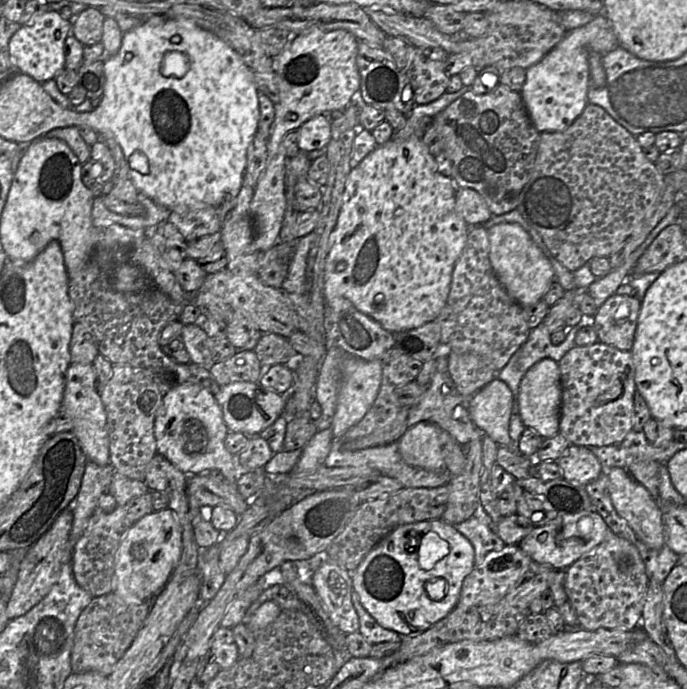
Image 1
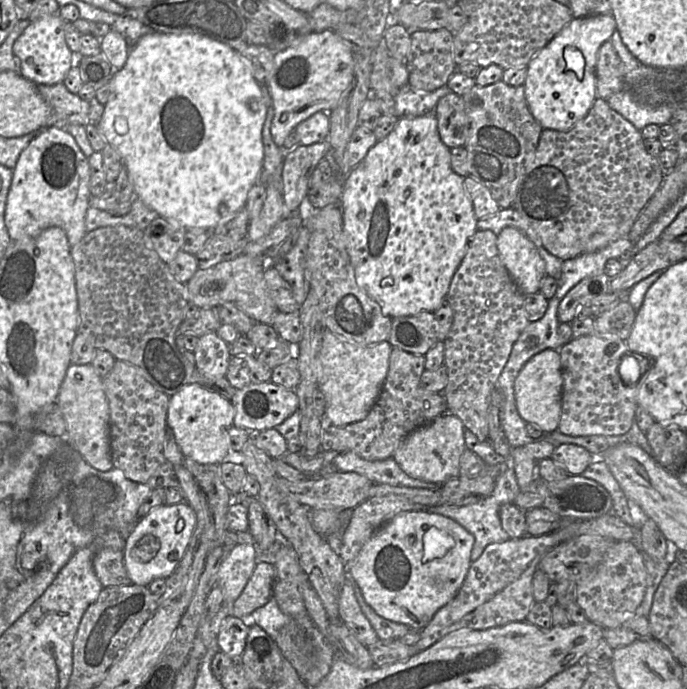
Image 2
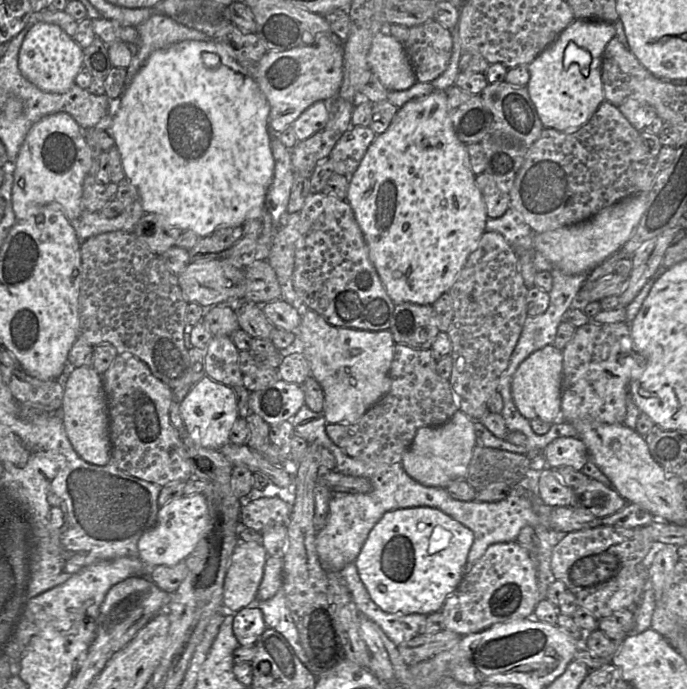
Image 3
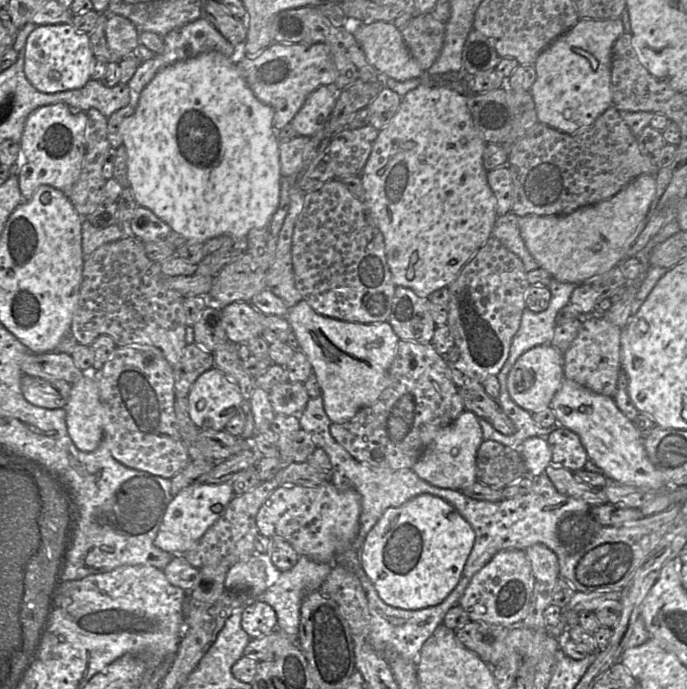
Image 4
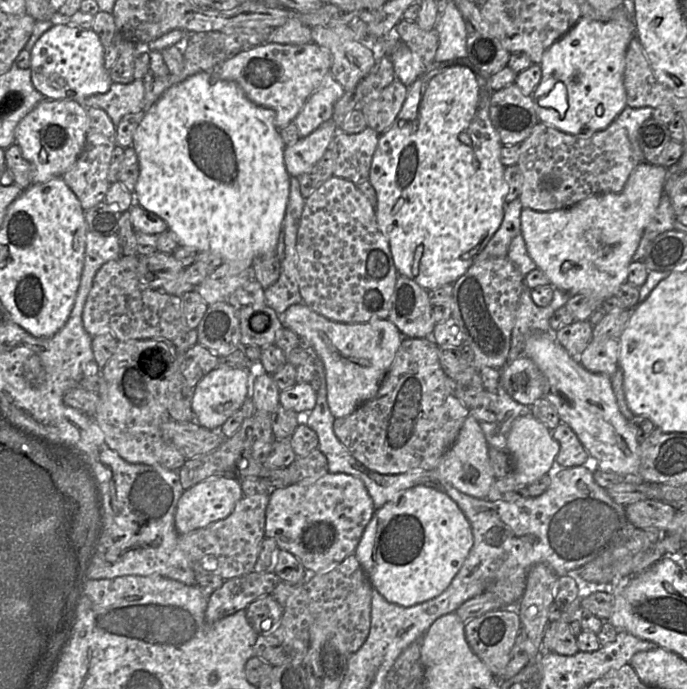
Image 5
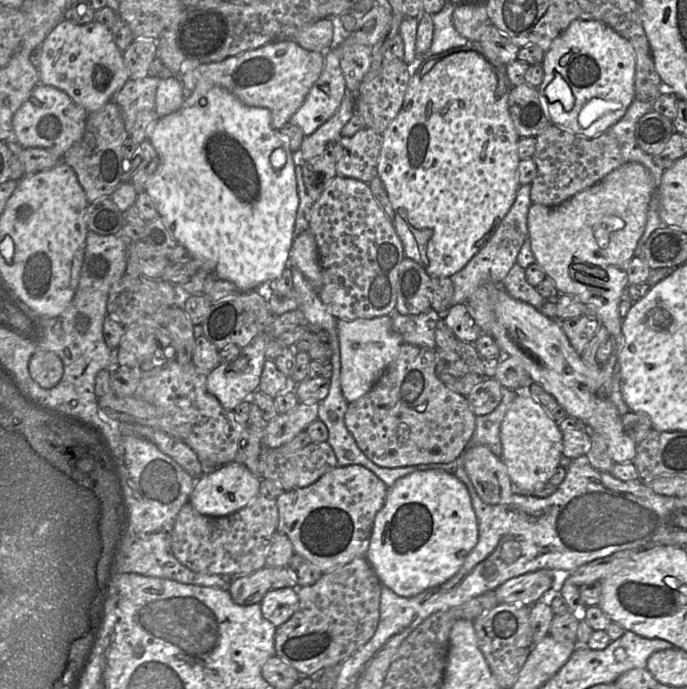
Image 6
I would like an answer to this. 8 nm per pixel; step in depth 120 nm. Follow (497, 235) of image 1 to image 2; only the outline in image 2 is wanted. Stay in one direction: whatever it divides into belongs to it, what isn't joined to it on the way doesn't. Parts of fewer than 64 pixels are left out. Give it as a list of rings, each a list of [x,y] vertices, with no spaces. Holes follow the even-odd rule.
[[[506,227],[497,235],[497,249],[520,292],[525,296],[539,292],[546,272],[535,245],[520,230]]]

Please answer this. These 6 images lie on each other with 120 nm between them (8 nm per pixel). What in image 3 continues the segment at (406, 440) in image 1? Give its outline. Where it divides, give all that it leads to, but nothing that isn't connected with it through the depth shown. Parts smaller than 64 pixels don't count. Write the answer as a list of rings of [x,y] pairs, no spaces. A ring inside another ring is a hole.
[[[457,411],[440,426],[419,428],[402,457],[401,466],[412,479],[425,486],[447,488],[451,483],[465,479],[476,446],[474,422],[465,413]]]

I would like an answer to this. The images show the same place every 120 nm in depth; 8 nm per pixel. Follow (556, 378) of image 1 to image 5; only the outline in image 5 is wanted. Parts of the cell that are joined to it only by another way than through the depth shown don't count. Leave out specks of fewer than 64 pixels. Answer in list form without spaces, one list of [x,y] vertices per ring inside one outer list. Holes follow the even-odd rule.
[[[526,356],[501,368],[500,381],[507,394],[522,405],[530,407],[543,397],[543,376],[536,364]]]

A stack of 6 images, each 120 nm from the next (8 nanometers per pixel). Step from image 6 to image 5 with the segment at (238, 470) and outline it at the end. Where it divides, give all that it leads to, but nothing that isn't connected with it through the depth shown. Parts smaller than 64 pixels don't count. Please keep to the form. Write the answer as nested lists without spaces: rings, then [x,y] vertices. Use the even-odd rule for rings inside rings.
[[[213,477],[184,490],[175,513],[177,532],[186,534],[228,517],[243,496],[240,480],[235,477]]]

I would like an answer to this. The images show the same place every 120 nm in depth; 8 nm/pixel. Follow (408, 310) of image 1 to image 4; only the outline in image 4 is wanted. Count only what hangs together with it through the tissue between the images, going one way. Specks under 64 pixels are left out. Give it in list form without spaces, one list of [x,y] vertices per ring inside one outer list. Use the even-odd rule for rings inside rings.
[[[463,70],[428,78],[425,78],[423,74],[423,82],[402,98],[397,113],[385,128],[379,130],[371,154],[360,175],[364,188],[363,203],[378,229],[383,234],[387,264],[394,284],[396,286],[410,288],[422,297],[428,297],[432,292],[442,287],[449,287],[458,277],[464,265],[478,252],[489,237],[492,236],[492,230],[498,217],[496,213],[496,198],[487,182],[487,171],[483,166],[482,156],[486,142],[476,128],[468,107],[468,100],[471,94],[477,93],[471,92],[468,88],[466,74]]]

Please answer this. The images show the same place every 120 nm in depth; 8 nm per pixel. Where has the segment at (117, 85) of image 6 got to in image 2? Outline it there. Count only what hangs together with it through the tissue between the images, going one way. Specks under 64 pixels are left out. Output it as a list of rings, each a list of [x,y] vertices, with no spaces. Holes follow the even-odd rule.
[[[59,14],[33,21],[17,38],[13,54],[19,65],[19,73],[36,85],[63,83],[68,71],[76,63],[76,56],[65,41],[64,28],[67,22]]]

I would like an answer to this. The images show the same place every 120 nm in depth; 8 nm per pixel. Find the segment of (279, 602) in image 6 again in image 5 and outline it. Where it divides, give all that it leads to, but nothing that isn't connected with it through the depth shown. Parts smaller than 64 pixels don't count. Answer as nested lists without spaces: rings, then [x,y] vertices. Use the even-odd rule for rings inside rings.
[[[272,595],[256,599],[245,609],[248,622],[259,634],[272,632],[280,623],[284,608]]]

